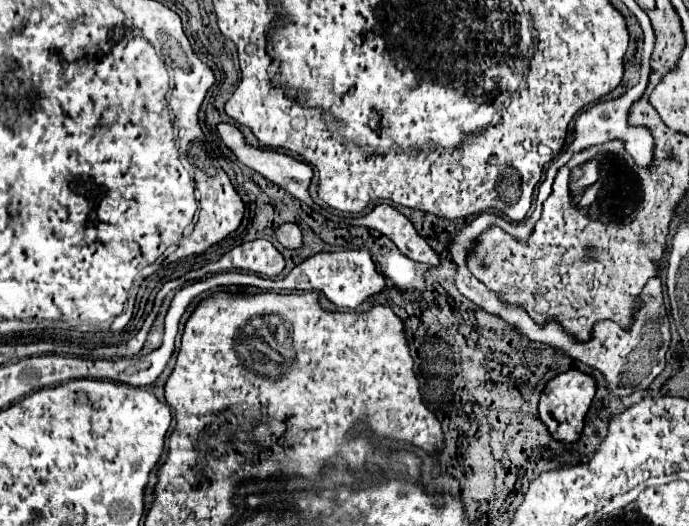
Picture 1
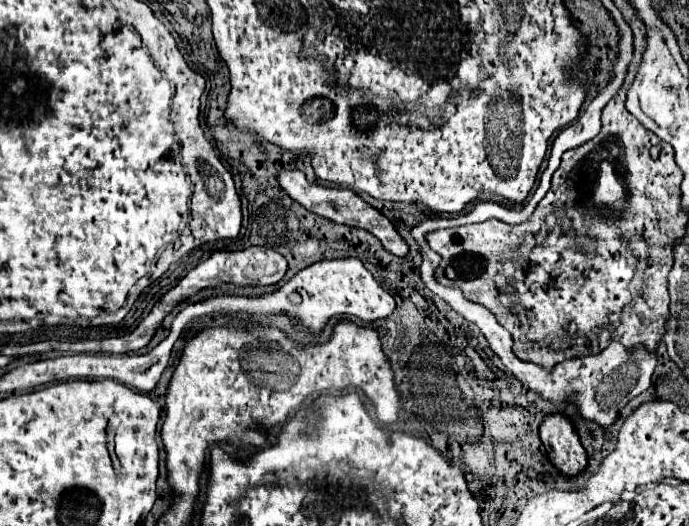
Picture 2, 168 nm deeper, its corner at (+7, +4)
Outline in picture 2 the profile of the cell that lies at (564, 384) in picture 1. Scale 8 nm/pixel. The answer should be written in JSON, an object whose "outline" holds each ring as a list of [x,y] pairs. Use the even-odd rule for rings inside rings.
{"outline":[[[547,414],[541,424],[541,442],[547,458],[565,478],[575,478],[587,468],[587,454],[571,420],[563,414]]]}

